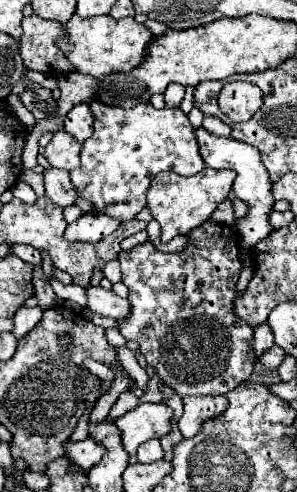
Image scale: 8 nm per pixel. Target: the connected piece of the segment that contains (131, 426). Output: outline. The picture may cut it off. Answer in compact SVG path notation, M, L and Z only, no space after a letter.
M140 402L134 410L116 420L122 432L122 446L130 456L130 464L136 462L136 448L152 438L162 438L170 432L172 410L164 402Z

